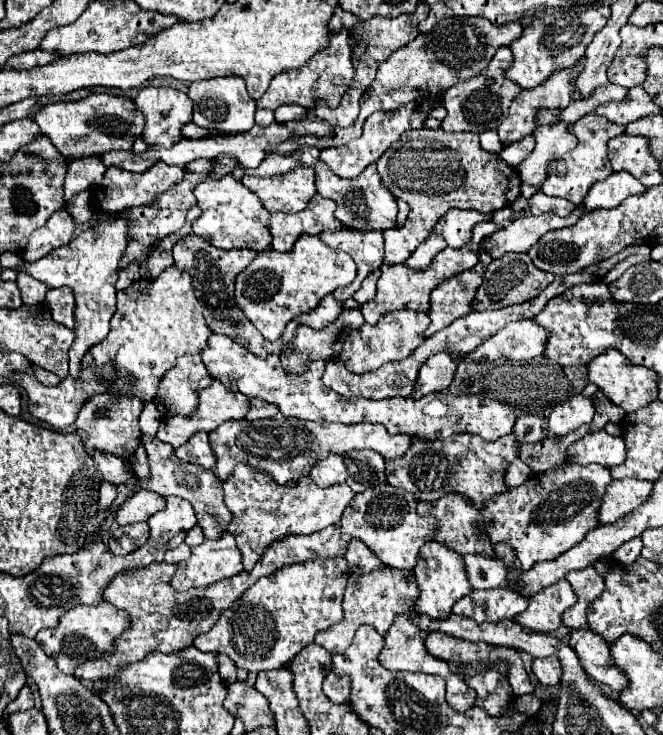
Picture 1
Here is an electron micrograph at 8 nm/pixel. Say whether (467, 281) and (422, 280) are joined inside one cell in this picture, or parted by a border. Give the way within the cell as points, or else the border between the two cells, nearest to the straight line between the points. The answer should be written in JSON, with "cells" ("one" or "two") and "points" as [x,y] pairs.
{"cells":"two","points":[[428,313],[432,290],[441,286],[456,274],[471,270],[478,263],[479,253]]}

